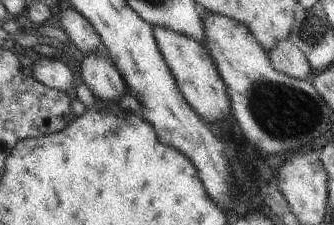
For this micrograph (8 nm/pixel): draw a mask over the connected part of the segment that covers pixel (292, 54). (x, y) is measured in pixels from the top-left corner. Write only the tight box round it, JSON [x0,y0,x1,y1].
[267,38,312,79]

